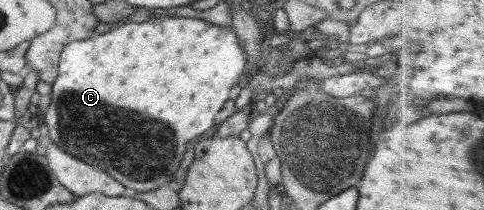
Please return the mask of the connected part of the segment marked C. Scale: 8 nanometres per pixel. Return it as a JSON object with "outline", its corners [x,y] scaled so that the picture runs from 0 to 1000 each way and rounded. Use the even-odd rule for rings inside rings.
{"outline":[[[326,86],[326,95],[275,95],[273,105],[250,110],[229,133],[223,152],[190,167],[174,190],[155,190],[140,205],[124,252],[120,357],[107,395],[103,495],[91,552],[83,552],[87,581],[95,581],[95,610],[103,629],[105,676],[120,690],[153,752],[165,752],[169,771],[215,810],[231,848],[238,848],[252,886],[279,910],[302,914],[322,890],[345,886],[368,810],[388,676],[411,667],[415,638],[424,638],[442,600],[446,543],[459,524],[467,481],[475,467],[475,429],[492,405],[492,381],[504,343],[517,281],[506,257],[488,148],[477,119],[471,129],[438,114],[430,100],[393,86]]]}

